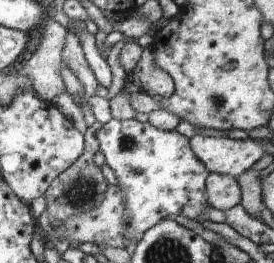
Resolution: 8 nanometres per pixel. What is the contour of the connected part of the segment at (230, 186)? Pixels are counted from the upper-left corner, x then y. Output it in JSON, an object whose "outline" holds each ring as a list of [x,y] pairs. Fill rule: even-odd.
{"outline":[[[210,172],[206,189],[211,207],[225,212],[241,203],[241,187],[231,175]]]}

